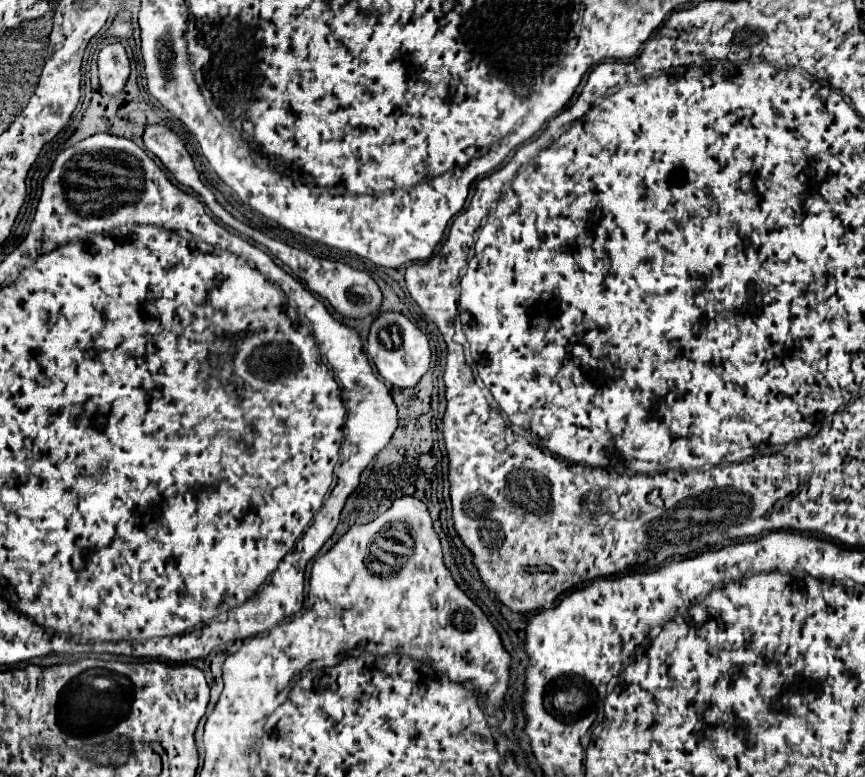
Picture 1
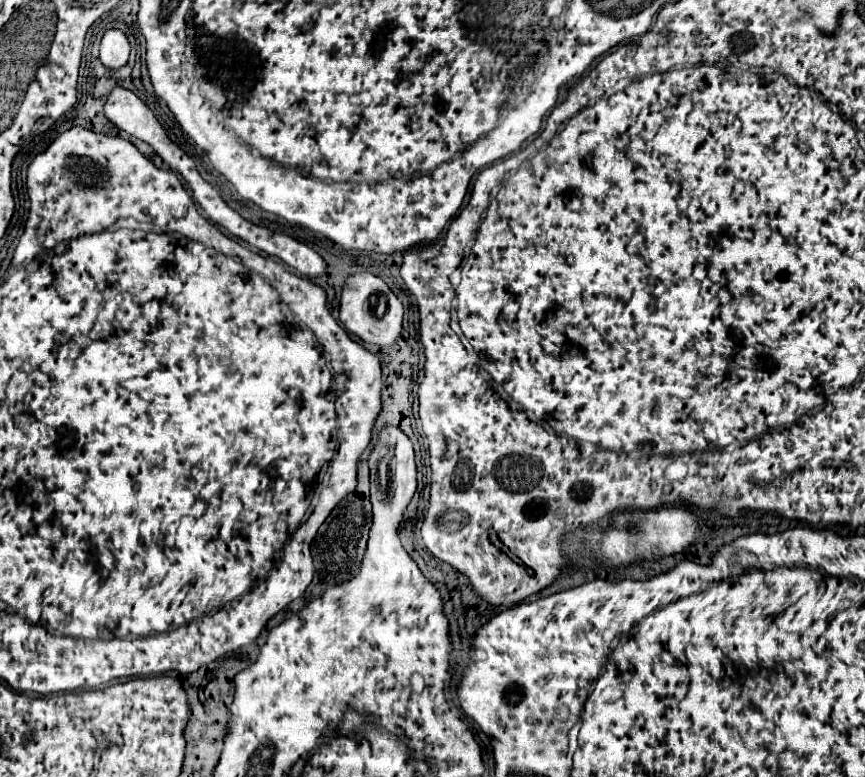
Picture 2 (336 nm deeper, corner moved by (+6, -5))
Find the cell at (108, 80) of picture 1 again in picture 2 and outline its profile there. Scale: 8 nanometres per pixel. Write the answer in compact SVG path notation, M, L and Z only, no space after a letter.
M109 29L101 39L99 57L105 67L119 69L127 63L129 51L131 51L131 45L127 41L127 35L121 29Z

